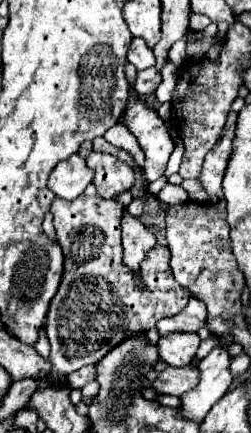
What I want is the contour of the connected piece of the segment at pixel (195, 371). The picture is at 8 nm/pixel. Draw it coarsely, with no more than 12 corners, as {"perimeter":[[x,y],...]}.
{"perimeter":[[167,368],[151,386],[159,394],[181,396],[197,388],[199,368]]}

